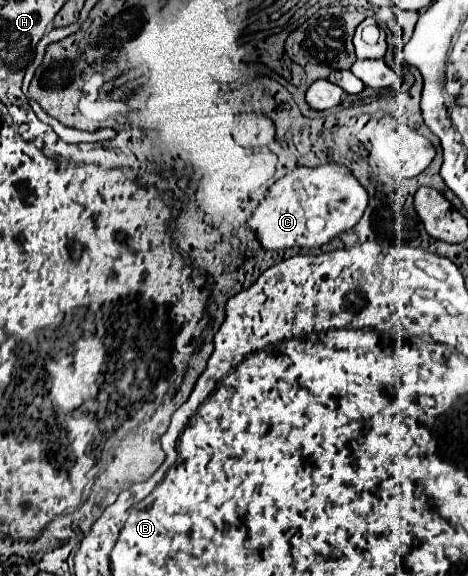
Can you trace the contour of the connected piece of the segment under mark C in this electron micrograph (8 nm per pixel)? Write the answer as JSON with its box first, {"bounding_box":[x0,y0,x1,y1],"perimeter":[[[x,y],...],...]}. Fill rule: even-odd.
{"bounding_box":[247,162,367,250],"perimeter":[[[325,162],[313,168],[297,166],[279,178],[247,220],[263,250],[321,248],[339,234],[351,230],[367,208],[367,190],[339,162]]]}

